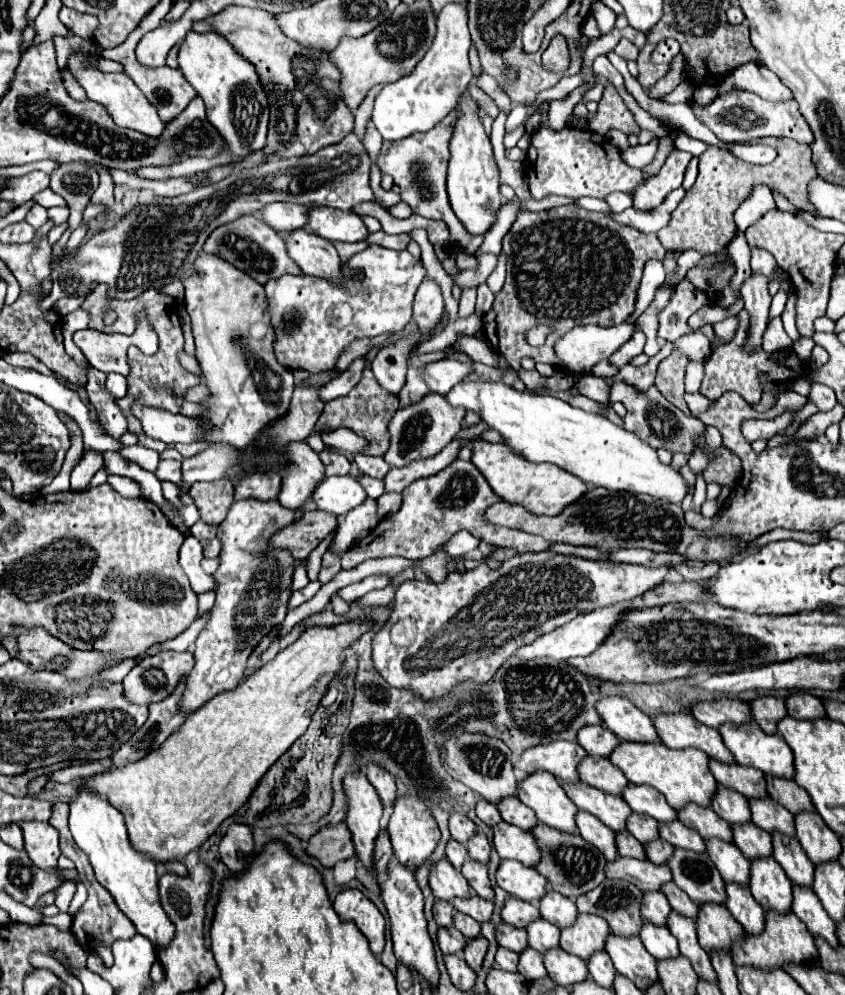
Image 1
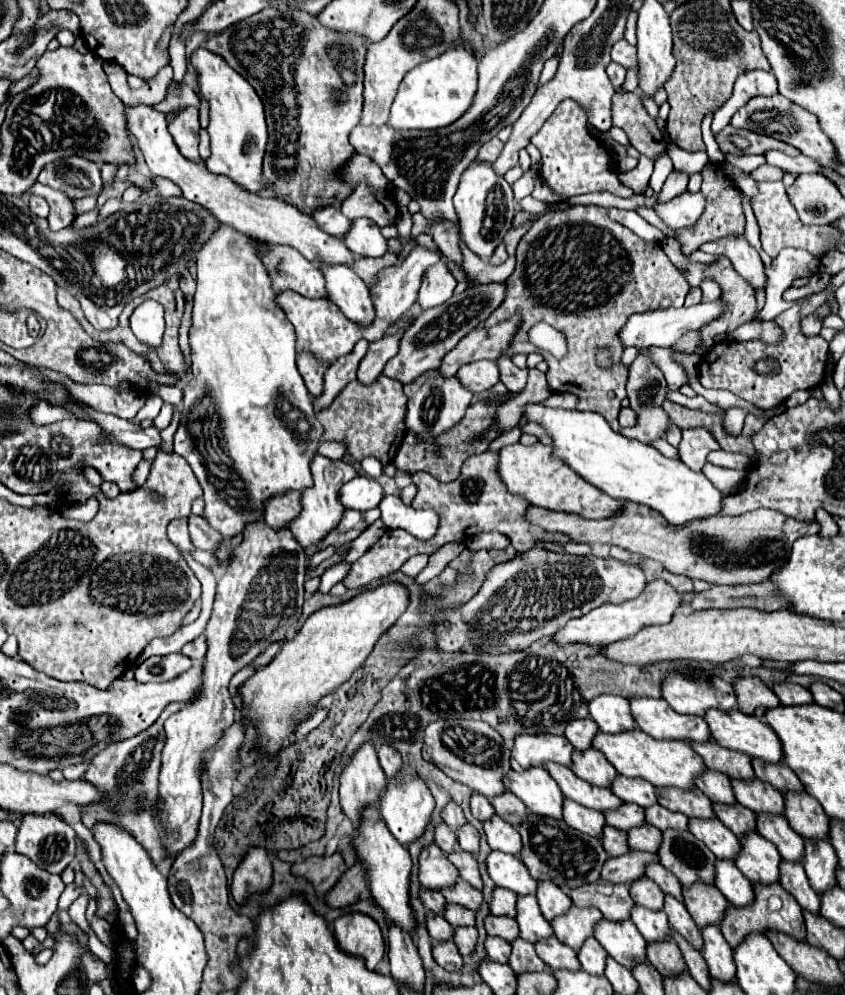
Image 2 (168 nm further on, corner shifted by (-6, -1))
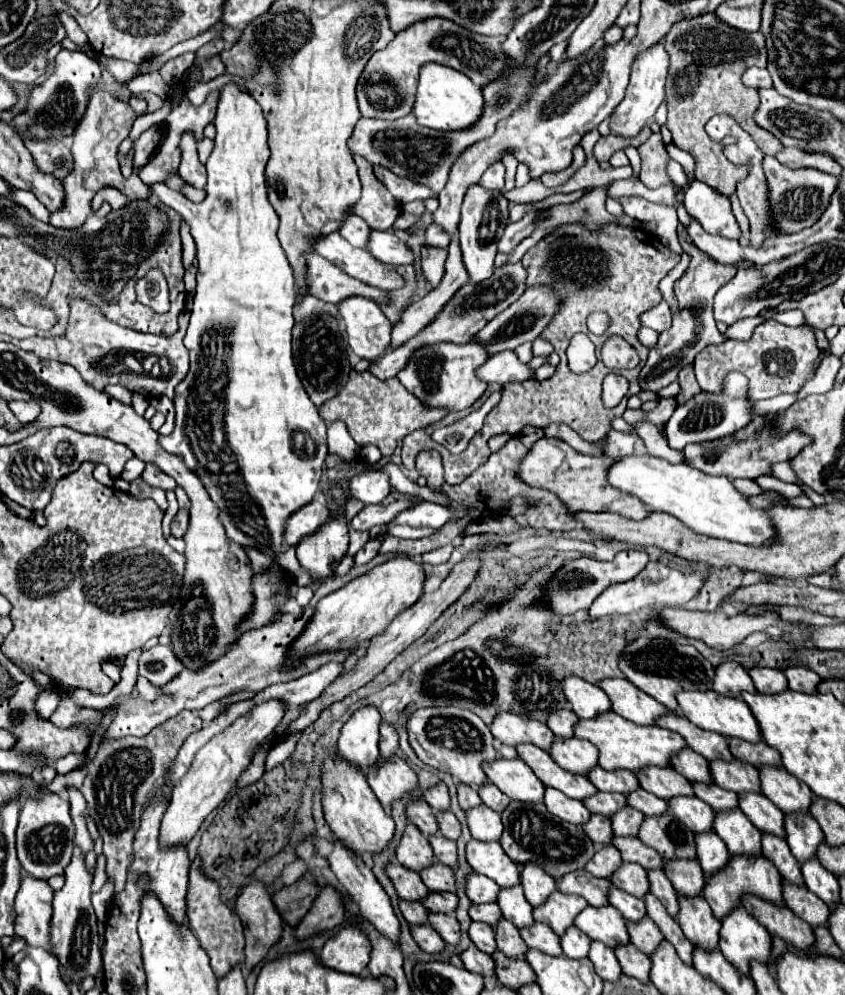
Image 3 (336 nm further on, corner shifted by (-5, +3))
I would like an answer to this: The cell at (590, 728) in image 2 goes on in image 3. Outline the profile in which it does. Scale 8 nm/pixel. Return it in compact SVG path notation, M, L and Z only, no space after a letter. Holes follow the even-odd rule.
M557 709L553 713L549 713L547 717L547 727L555 733L555 737L573 737L573 723L577 723L579 719L573 715L573 711L569 709Z

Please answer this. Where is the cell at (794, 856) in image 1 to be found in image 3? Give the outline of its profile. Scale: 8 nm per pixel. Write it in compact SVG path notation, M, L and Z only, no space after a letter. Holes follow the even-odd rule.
M739 793L739 809L759 829L783 837L783 813L763 793Z

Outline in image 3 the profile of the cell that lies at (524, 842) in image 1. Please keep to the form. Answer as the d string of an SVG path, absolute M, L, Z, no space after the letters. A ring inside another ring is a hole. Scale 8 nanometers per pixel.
M479 805L479 807L467 809L465 817L467 817L467 827L469 827L473 839L499 841L501 831L503 831L499 813L495 813L493 809L489 809L485 805Z

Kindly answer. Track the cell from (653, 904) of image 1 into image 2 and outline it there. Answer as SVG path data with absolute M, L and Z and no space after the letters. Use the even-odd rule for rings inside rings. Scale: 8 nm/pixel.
M638 879L638 883L630 885L630 895L636 905L648 907L650 911L660 911L664 907L664 893L652 879Z

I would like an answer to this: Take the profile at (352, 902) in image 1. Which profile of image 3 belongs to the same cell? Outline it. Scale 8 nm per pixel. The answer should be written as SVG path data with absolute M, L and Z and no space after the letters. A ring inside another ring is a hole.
M343 927L335 937L331 937L323 945L319 959L323 967L349 975L359 975L369 963L369 953L369 939L363 933L359 933L359 929Z

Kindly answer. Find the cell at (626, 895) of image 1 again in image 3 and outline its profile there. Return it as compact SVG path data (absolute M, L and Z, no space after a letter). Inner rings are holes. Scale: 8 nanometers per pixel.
M579 869L579 871L571 871L571 873L563 875L557 883L557 889L561 893L581 895L593 907L603 907L603 905L607 905L605 891L609 885L611 885L609 879L599 879L599 877L589 875L585 869Z

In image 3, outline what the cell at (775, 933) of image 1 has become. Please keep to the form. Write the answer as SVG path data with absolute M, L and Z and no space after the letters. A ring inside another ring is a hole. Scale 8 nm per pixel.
M729 855L729 863L715 875L707 875L705 887L703 887L703 897L713 909L713 915L717 919L723 919L725 913L729 913L735 905L739 905L739 899L743 893L753 893L761 899L767 899L775 905L783 905L781 899L781 875L775 869L775 865L765 859L763 855L757 855L755 861L749 861L745 855Z

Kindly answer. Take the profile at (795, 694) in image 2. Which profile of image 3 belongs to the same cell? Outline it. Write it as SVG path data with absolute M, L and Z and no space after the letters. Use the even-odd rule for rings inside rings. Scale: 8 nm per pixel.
M753 667L749 669L749 675L757 687L759 693L777 693L787 689L787 679L783 671L779 669L769 669L769 667Z

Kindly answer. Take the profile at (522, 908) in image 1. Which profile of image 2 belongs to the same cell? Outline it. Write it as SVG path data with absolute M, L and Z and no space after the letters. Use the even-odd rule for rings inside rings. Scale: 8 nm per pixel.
M496 887L494 891L494 899L490 903L490 911L494 915L504 915L504 917L516 917L516 893L514 891L506 891L502 887Z

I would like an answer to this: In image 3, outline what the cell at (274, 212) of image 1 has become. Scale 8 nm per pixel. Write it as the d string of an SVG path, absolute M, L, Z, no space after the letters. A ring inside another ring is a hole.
M349 215L349 219L345 219L341 231L339 231L353 247L359 247L359 249L367 249L367 243L369 243L369 233L371 233L371 227L357 215Z

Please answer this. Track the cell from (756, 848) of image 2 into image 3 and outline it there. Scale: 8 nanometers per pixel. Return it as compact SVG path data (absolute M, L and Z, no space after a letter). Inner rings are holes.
M717 811L713 819L713 831L725 841L729 853L735 855L759 855L761 831L739 811Z

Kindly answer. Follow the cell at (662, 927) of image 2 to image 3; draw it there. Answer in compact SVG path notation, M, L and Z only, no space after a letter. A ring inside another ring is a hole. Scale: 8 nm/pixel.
M611 885L607 889L607 899L609 899L609 905L619 909L621 915L629 921L639 921L645 915L645 903L641 899L617 889L615 885Z

